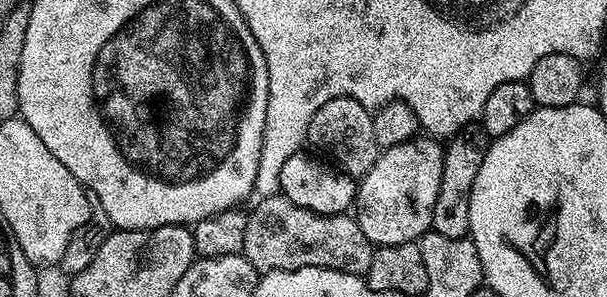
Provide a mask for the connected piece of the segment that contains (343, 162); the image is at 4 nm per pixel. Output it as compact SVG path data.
M334 97L313 115L306 144L328 153L330 160L350 177L361 179L373 167L381 152L373 135L373 113L352 97Z

